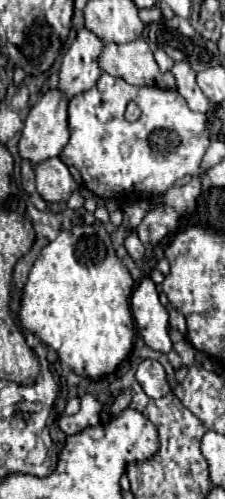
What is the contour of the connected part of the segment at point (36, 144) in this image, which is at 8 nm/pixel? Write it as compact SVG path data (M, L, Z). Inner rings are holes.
M58 88L48 90L30 108L30 114L28 114L26 122L24 122L22 138L18 142L20 156L22 158L28 158L32 164L38 164L42 160L60 156L62 148L68 144L68 138L70 138L70 130L68 130L68 100L64 98L64 94Z

